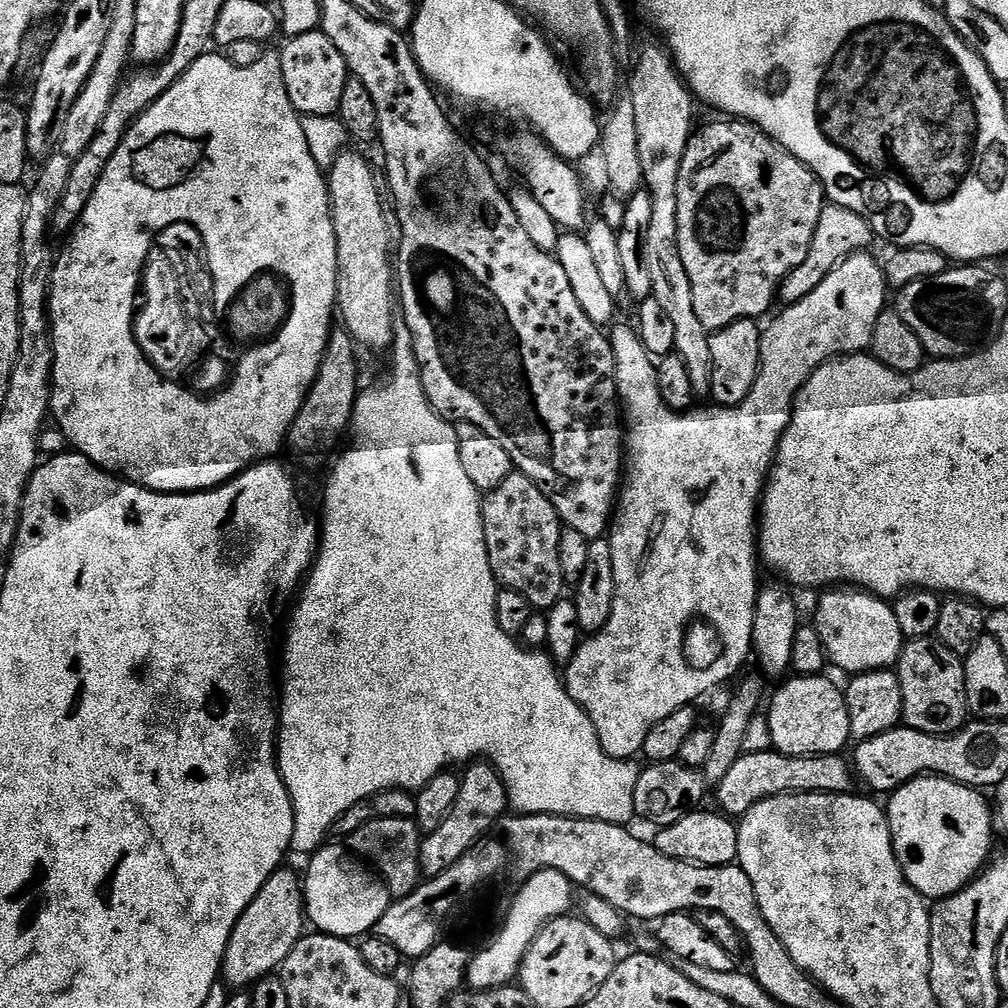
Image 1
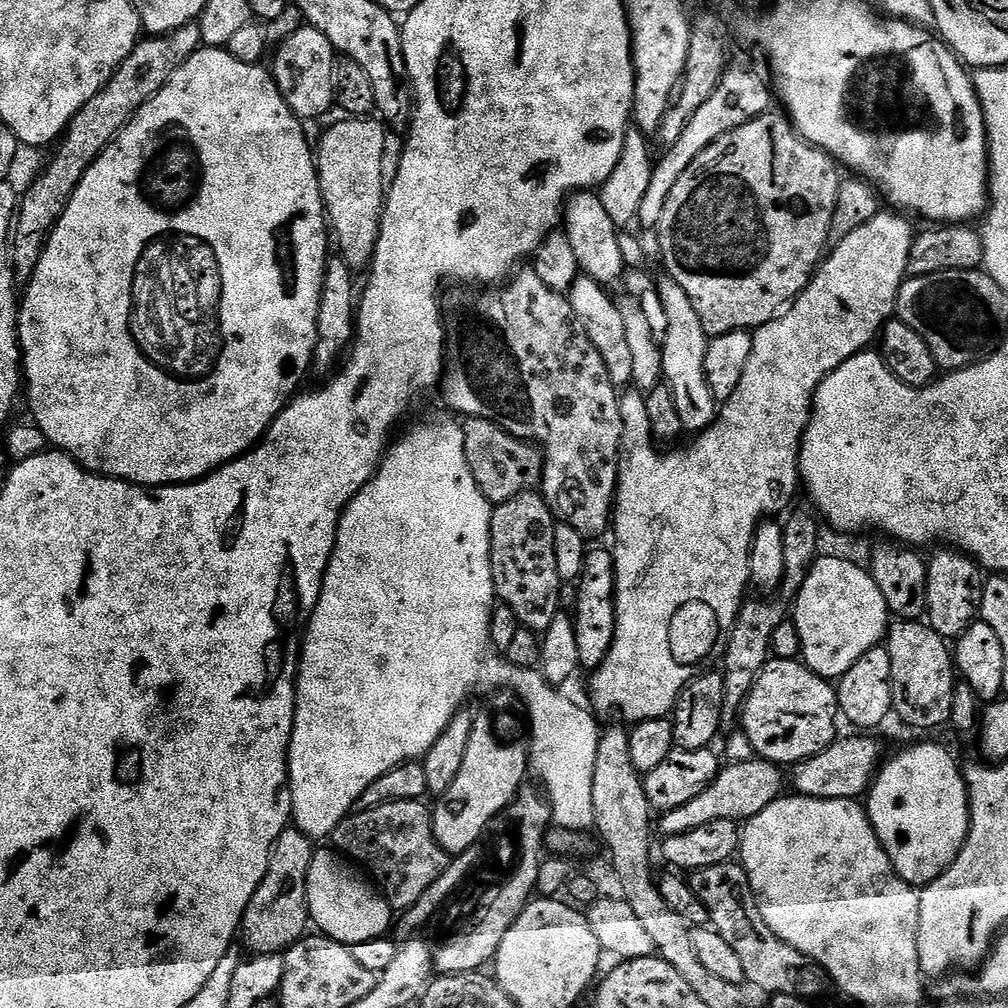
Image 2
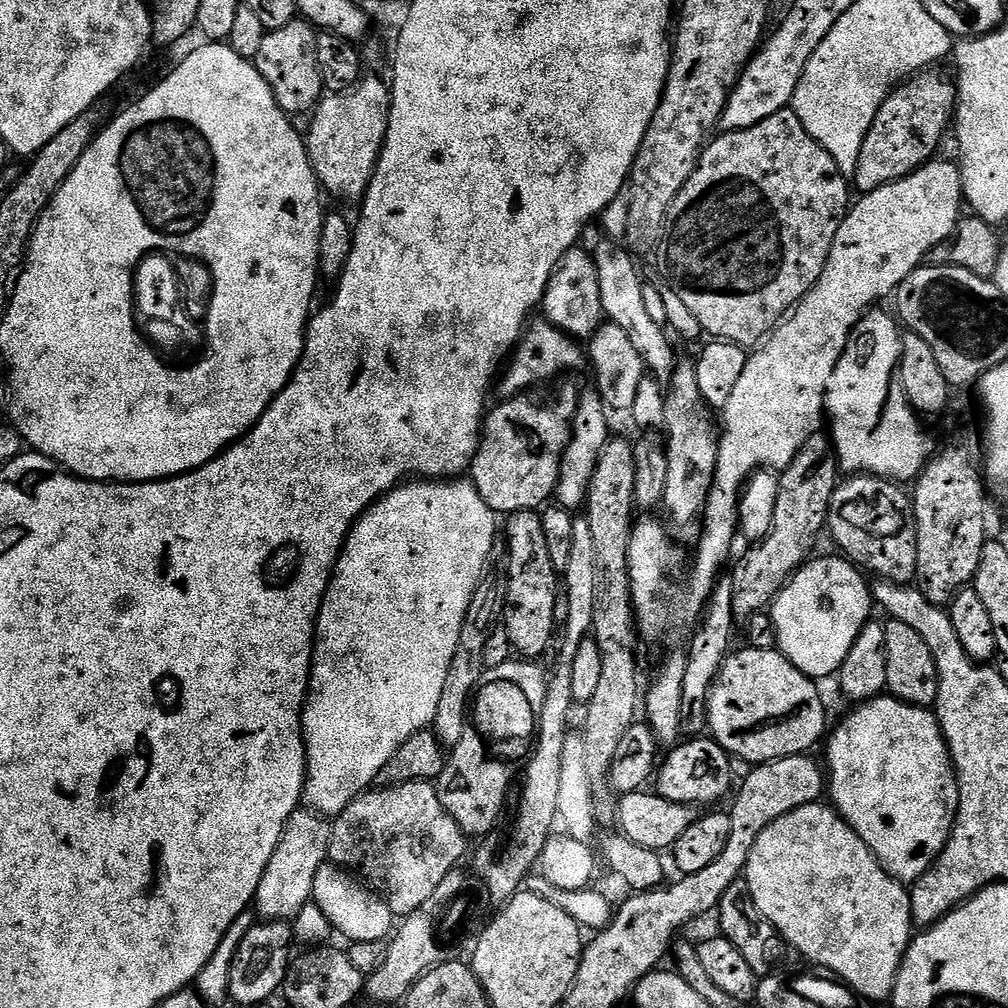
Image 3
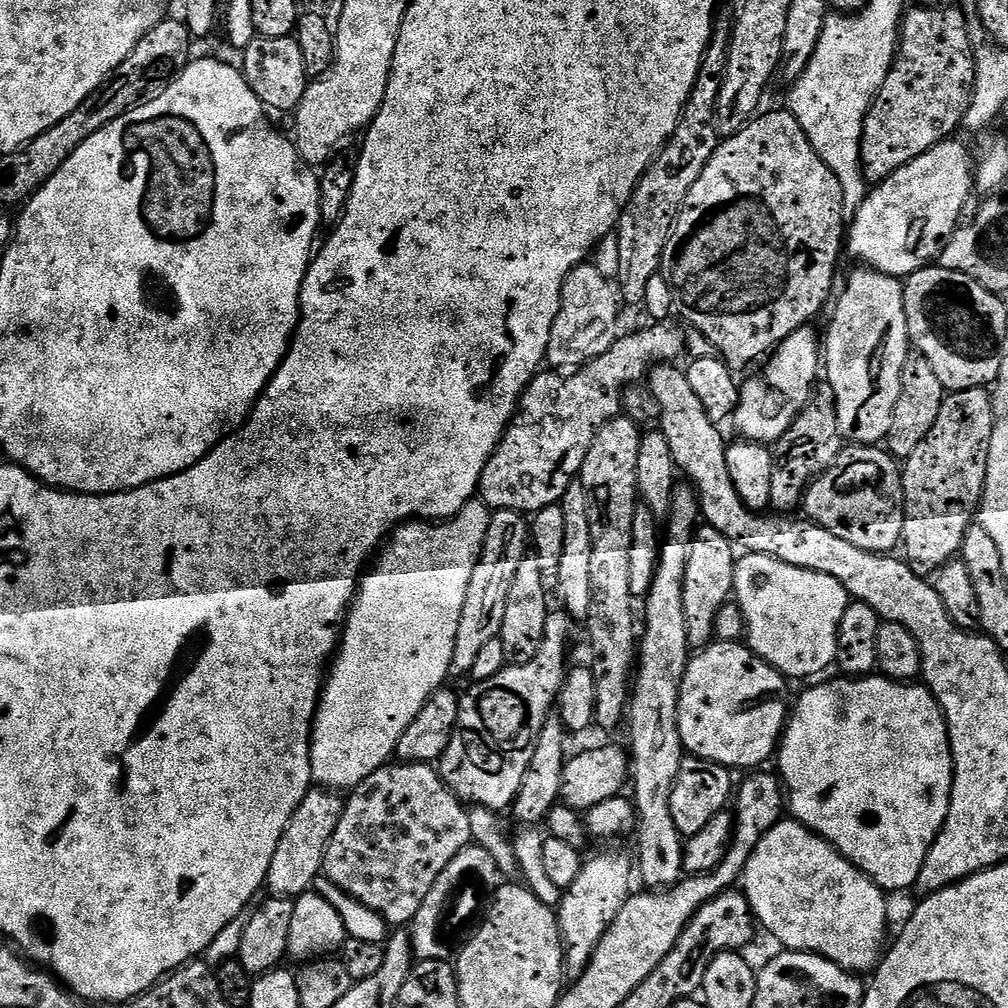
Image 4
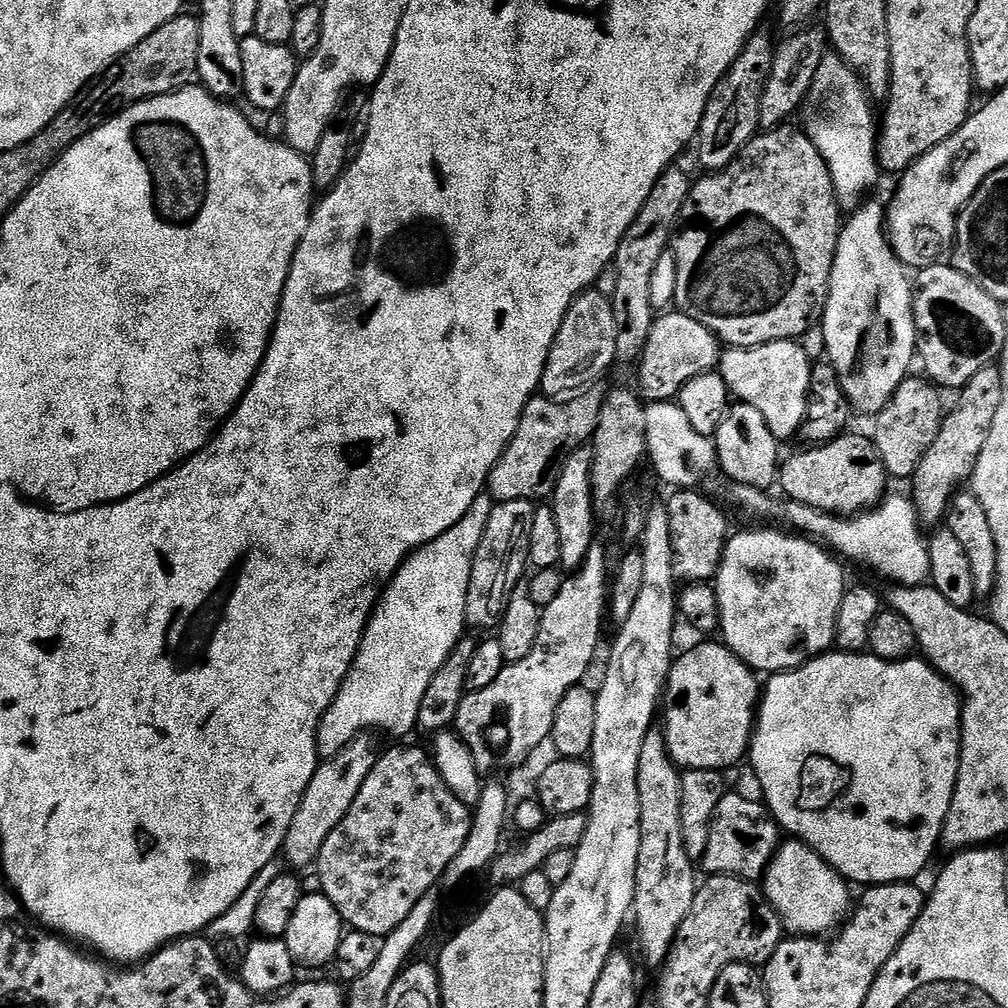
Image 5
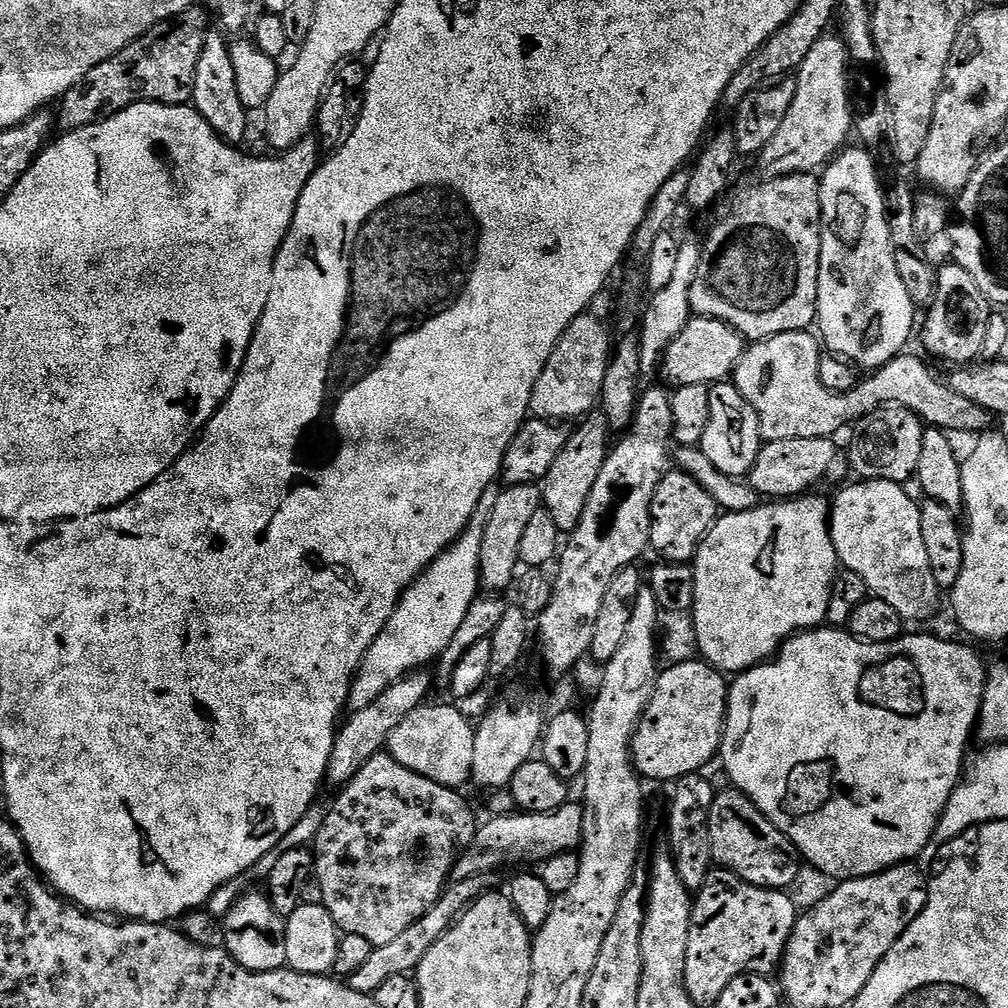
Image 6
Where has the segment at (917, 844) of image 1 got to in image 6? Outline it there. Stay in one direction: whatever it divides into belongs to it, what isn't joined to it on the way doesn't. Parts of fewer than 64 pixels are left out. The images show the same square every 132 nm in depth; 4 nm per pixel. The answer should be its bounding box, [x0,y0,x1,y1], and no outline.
[718,626,989,882]

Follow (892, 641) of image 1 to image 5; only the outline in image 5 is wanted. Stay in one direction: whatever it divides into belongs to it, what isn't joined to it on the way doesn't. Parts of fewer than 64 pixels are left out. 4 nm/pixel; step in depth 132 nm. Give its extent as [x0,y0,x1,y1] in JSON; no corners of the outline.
[714,526,846,672]

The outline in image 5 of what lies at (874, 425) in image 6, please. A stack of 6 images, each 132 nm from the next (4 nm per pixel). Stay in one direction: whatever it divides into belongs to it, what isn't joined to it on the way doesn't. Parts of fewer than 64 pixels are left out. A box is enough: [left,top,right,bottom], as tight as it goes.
[870,375,946,481]

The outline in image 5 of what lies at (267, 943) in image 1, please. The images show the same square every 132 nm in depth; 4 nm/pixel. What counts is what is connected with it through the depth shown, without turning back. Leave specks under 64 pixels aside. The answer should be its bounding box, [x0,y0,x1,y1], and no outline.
[282,735,378,869]

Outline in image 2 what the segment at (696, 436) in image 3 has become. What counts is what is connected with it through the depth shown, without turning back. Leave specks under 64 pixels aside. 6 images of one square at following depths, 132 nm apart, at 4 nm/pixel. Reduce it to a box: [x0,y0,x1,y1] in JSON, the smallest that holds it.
[654,274,718,434]

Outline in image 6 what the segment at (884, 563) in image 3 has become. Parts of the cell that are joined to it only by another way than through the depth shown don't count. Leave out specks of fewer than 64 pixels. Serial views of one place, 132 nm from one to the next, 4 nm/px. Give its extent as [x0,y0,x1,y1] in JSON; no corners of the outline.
[746,438,850,498]

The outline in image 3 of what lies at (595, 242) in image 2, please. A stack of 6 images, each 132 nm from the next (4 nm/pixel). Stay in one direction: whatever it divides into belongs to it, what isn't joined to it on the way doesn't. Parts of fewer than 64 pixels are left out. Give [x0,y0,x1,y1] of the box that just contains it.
[594,238,678,382]

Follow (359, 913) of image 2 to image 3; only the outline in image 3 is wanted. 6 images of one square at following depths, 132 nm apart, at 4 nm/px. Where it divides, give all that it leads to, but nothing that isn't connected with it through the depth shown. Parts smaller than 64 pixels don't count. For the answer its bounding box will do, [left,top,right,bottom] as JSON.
[312,862,394,942]

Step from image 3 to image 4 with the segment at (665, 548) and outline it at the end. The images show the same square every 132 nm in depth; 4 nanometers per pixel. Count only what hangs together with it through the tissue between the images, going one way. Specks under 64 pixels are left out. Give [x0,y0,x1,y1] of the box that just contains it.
[734,138,974,445]

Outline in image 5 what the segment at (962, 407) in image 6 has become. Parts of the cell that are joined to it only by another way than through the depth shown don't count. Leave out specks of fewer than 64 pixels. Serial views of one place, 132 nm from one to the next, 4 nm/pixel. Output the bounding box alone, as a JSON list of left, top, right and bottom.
[718,340,812,442]

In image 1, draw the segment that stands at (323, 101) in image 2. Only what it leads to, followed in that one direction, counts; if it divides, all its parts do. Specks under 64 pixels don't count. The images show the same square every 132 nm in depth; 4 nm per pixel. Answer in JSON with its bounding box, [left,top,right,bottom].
[278,30,350,116]

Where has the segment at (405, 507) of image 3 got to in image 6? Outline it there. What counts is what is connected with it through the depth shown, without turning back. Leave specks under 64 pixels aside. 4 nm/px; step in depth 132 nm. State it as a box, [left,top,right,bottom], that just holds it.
[348,499,491,709]

